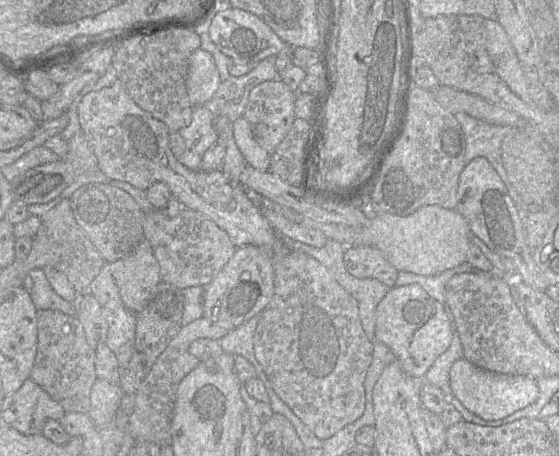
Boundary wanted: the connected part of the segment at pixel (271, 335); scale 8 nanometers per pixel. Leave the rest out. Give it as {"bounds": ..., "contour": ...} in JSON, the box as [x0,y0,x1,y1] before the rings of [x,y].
{"bounds":[75,80,373,440],"contour":[[[118,80],[109,87],[88,92],[77,101],[75,107],[80,132],[85,136],[96,157],[97,168],[106,177],[127,182],[140,190],[146,190],[156,181],[163,182],[184,209],[200,212],[211,219],[227,233],[236,248],[255,245],[270,254],[274,267],[275,288],[254,332],[253,349],[256,360],[271,382],[272,389],[294,415],[320,440],[334,436],[360,418],[365,409],[364,381],[373,360],[373,342],[367,338],[363,330],[358,303],[337,283],[325,266],[303,252],[288,248],[283,242],[283,239],[293,240],[320,248],[328,241],[324,233],[293,222],[271,208],[260,207],[252,199],[252,194],[240,183],[246,162],[234,141],[232,123],[229,119],[220,117],[215,122],[218,138],[223,138],[226,143],[221,169],[202,171],[191,170],[175,158],[169,147],[168,127],[141,109]]]}

